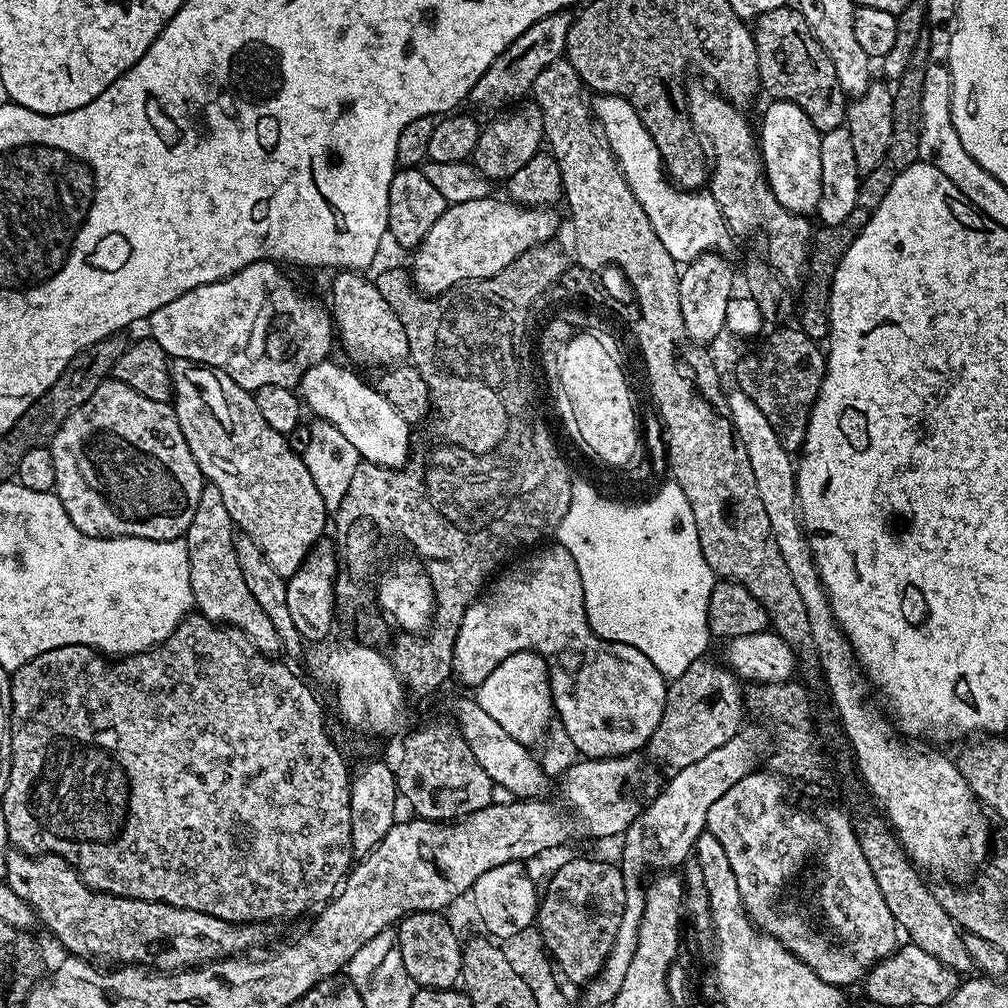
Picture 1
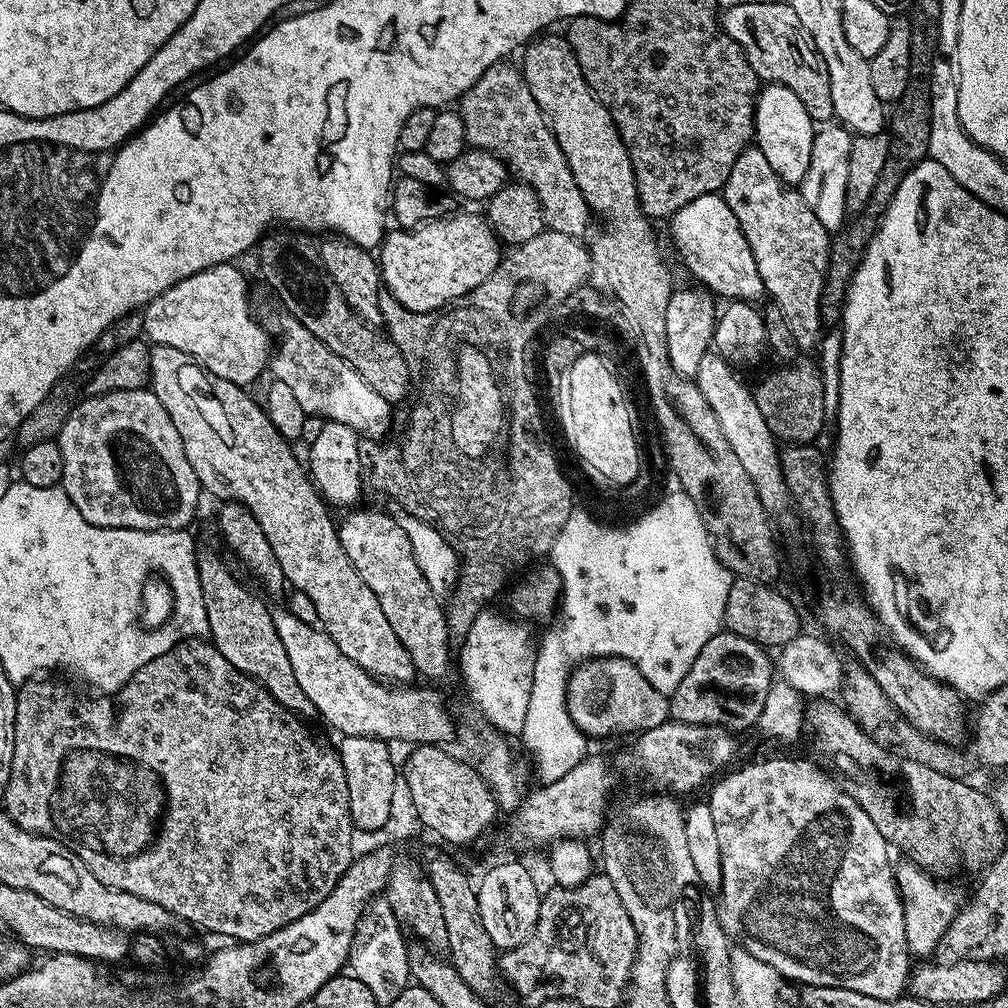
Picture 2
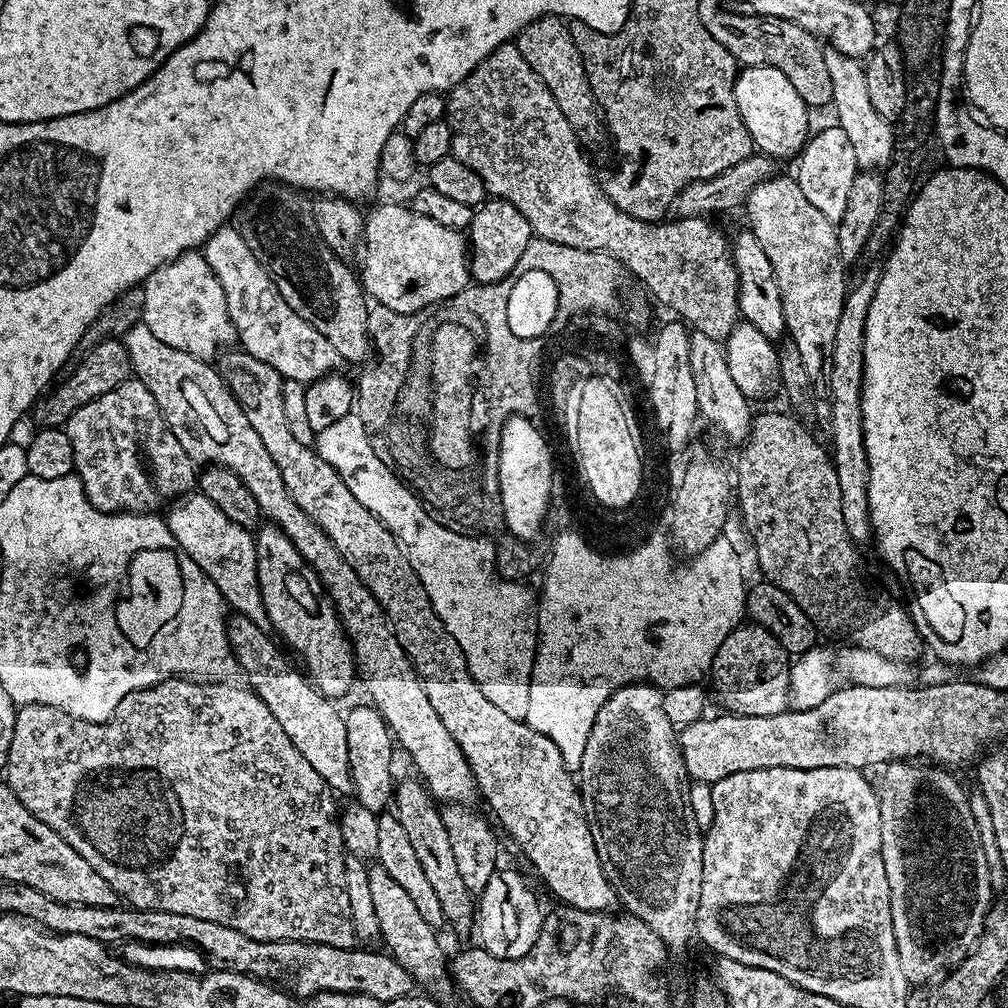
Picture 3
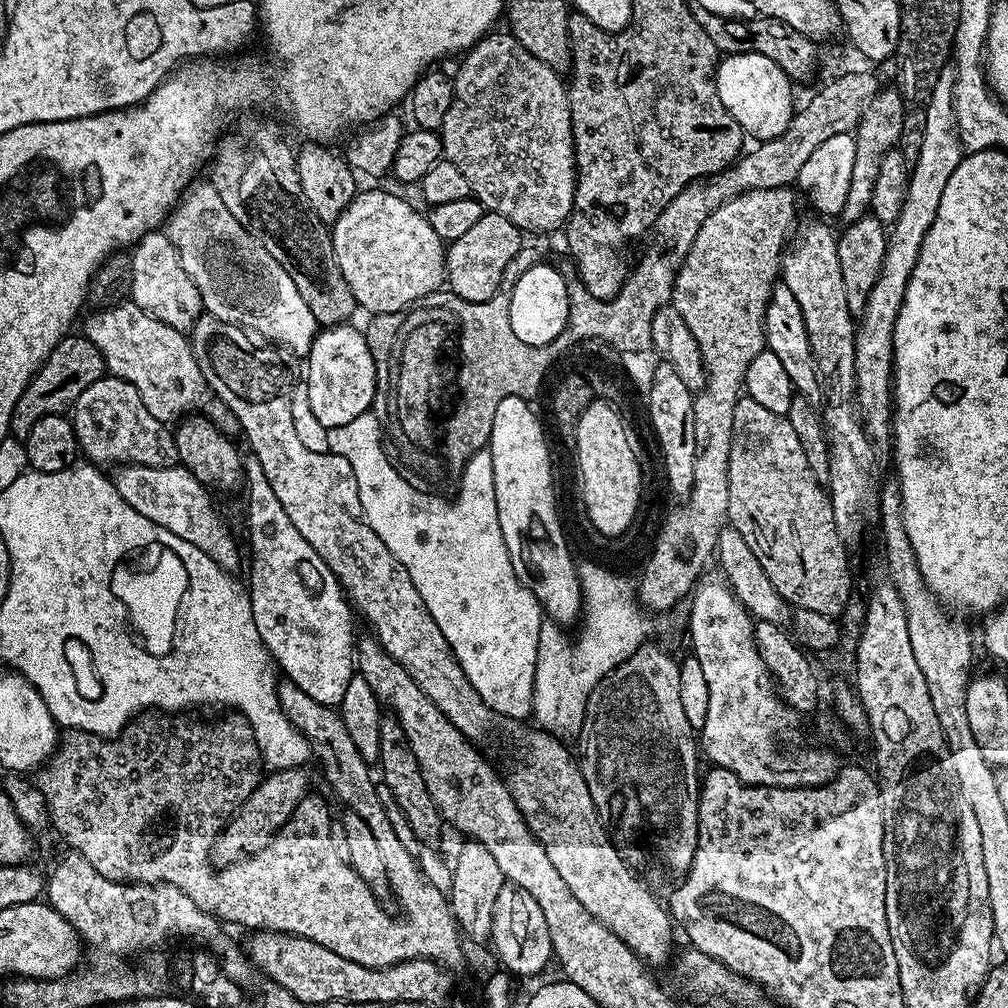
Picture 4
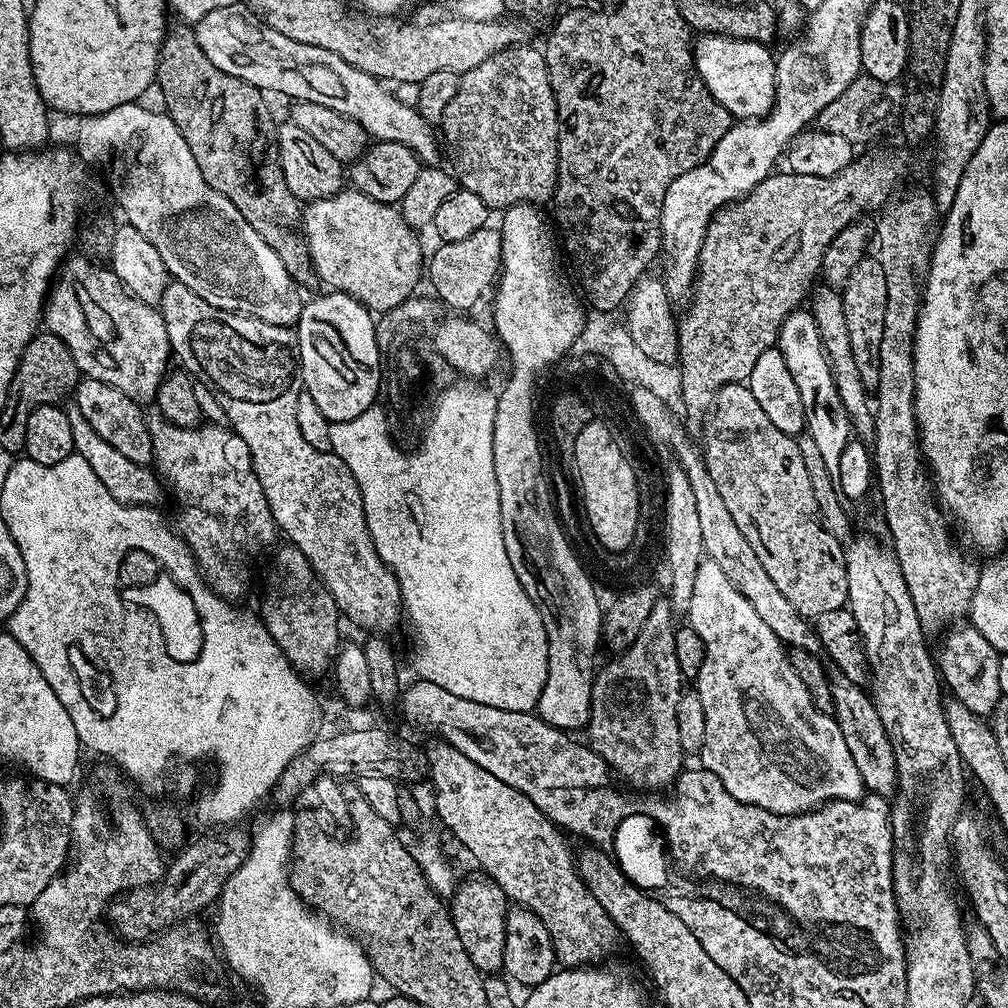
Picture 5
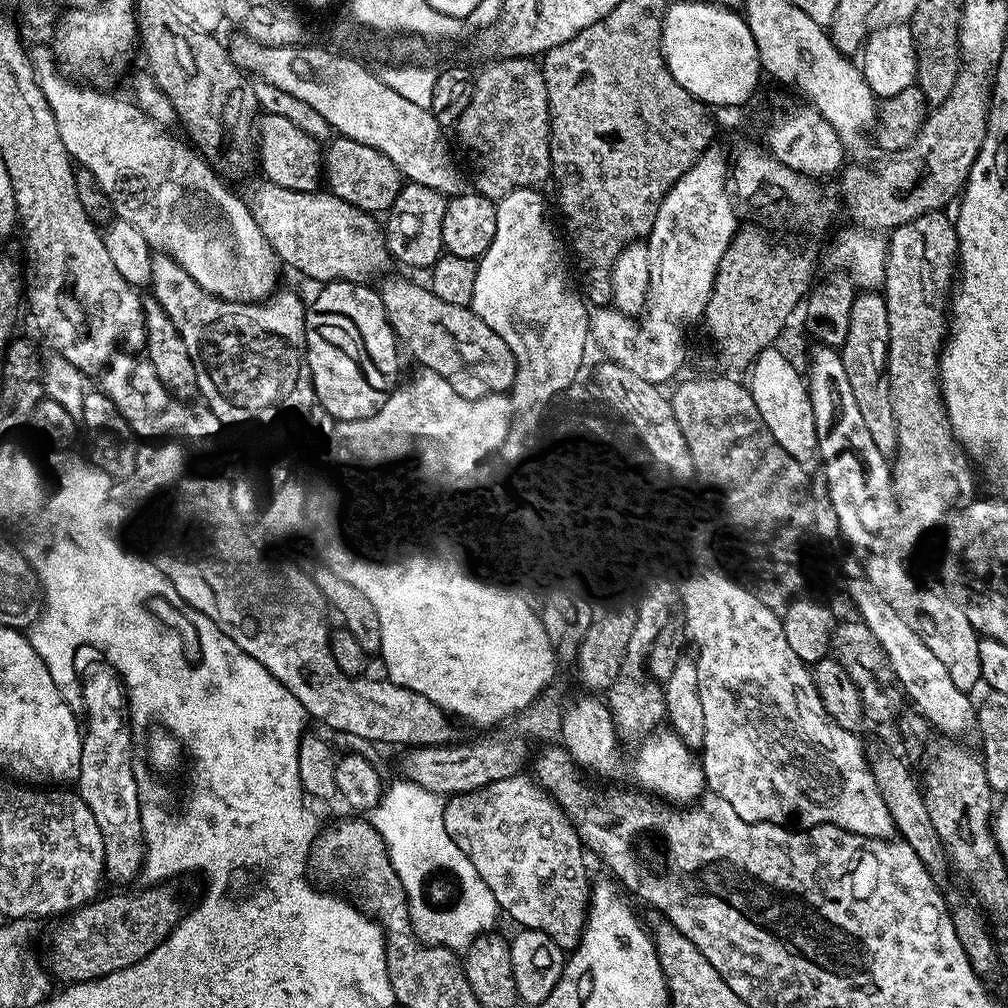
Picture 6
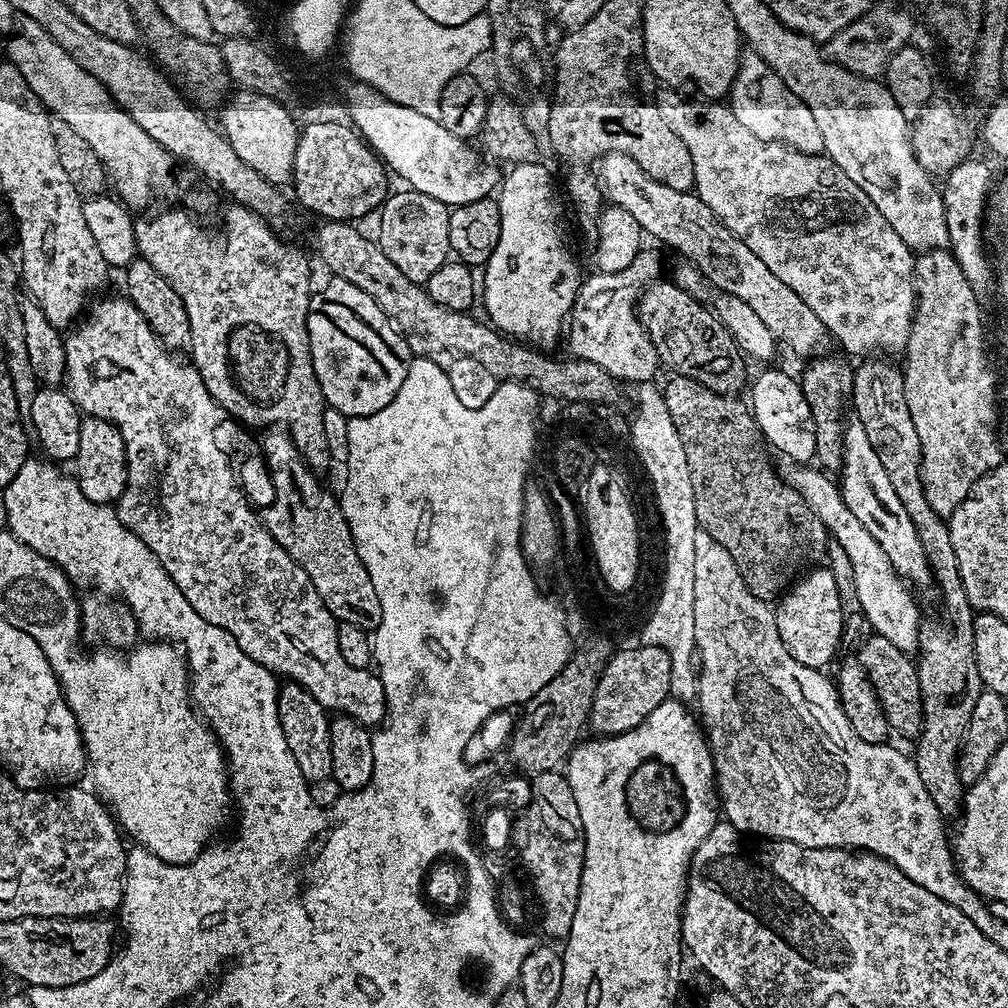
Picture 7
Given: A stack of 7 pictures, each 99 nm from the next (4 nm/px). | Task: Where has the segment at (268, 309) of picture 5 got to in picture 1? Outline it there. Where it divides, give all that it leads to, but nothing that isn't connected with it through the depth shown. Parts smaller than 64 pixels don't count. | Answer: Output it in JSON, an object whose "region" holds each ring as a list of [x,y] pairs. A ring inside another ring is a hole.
{"region":[[[332,363],[316,364],[305,370],[298,392],[307,411],[309,408],[313,417],[338,426],[338,431],[348,439],[350,446],[358,450],[361,461],[377,468],[402,468],[414,439],[413,429],[406,418],[402,418],[402,414],[386,402],[384,395],[371,383],[367,384],[358,373]]]}

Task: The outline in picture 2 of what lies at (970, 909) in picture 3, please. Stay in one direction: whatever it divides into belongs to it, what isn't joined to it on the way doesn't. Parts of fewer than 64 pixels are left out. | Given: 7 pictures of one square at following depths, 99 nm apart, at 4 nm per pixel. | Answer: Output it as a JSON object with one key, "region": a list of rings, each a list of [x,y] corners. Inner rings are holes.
{"region":[[[911,862],[897,863],[894,868],[896,878],[896,888],[900,892],[900,901],[904,903],[904,917],[906,918],[906,942],[908,943],[909,953],[913,957],[918,958],[931,957],[932,951],[940,948],[940,940],[946,934],[946,930],[950,926],[950,922],[954,922],[954,918],[960,913],[962,907],[962,899],[948,884],[943,884],[943,879],[937,878],[933,873],[919,868],[917,864]]]}

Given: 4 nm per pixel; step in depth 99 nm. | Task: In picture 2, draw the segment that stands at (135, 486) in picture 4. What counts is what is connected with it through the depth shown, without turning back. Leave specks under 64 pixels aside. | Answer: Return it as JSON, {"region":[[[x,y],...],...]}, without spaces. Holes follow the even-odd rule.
{"region":[[[273,605],[270,608],[272,622],[276,628],[276,634],[280,637],[284,645],[290,665],[294,671],[296,682],[301,686],[302,691],[312,702],[317,715],[336,731],[339,735],[352,737],[374,737],[387,742],[390,739],[401,738],[419,746],[421,744],[434,744],[446,746],[454,736],[454,724],[443,694],[434,689],[434,686],[424,686],[428,688],[416,688],[417,685],[407,684],[399,686],[389,686],[376,677],[369,675],[362,670],[357,663],[350,661],[342,654],[342,650],[335,645],[334,640],[323,632],[323,629],[313,628],[290,611]]]}

